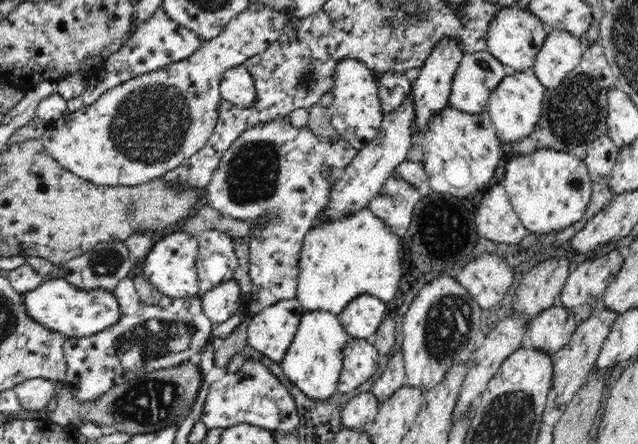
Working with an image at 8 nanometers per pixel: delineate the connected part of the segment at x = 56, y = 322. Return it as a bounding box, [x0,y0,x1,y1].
[22,273,120,338]

